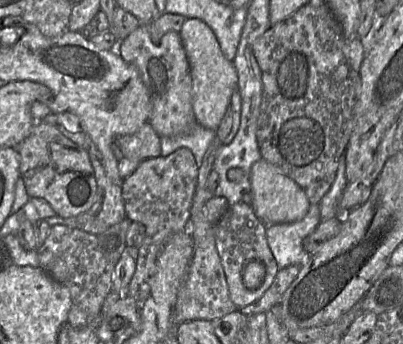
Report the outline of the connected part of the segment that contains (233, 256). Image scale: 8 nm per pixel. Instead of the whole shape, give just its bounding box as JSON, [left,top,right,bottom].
[214,201,279,308]

